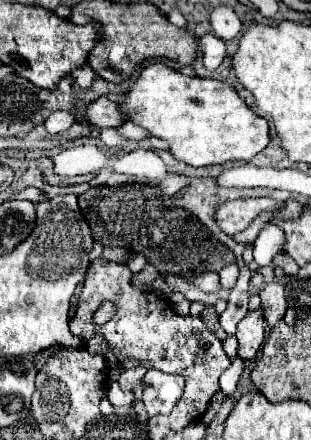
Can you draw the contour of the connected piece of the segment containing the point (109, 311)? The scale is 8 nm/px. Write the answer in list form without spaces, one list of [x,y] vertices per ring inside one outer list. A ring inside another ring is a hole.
[[[108,301],[102,303],[102,307],[98,311],[94,311],[92,315],[92,323],[94,325],[102,325],[102,323],[108,323],[108,319],[112,319],[112,315],[116,315],[116,307]]]

